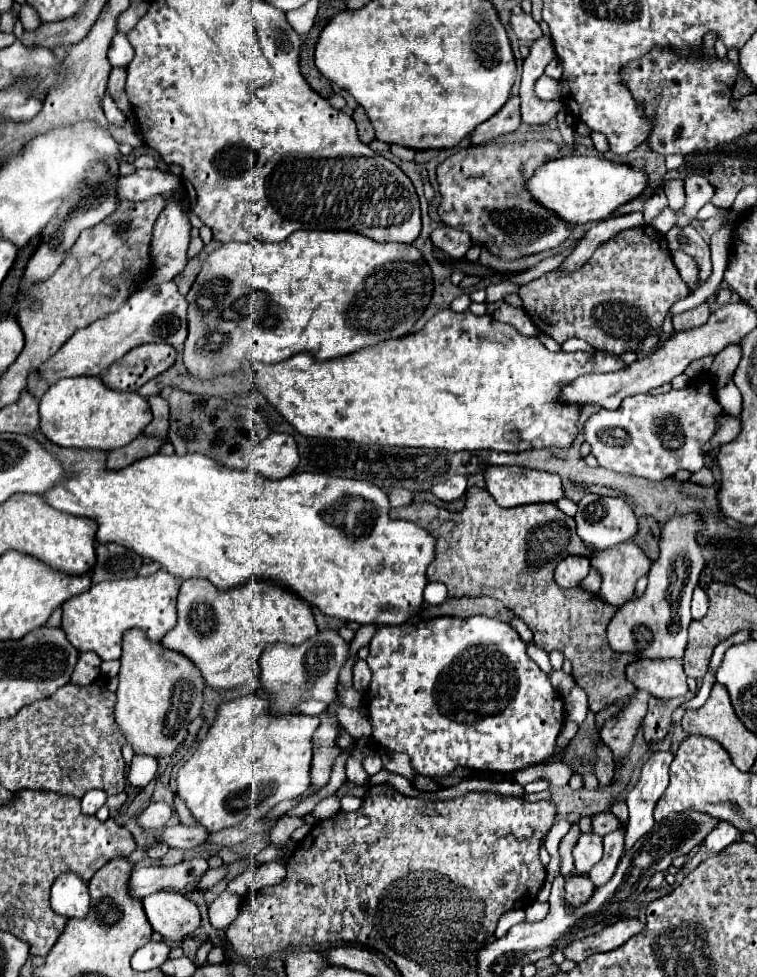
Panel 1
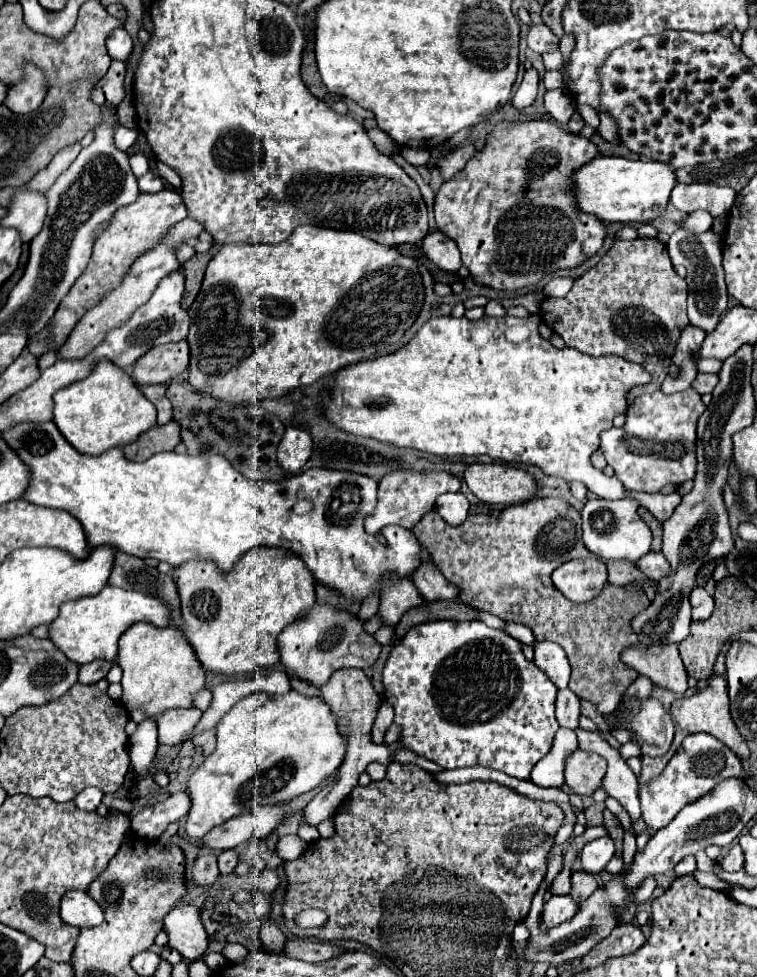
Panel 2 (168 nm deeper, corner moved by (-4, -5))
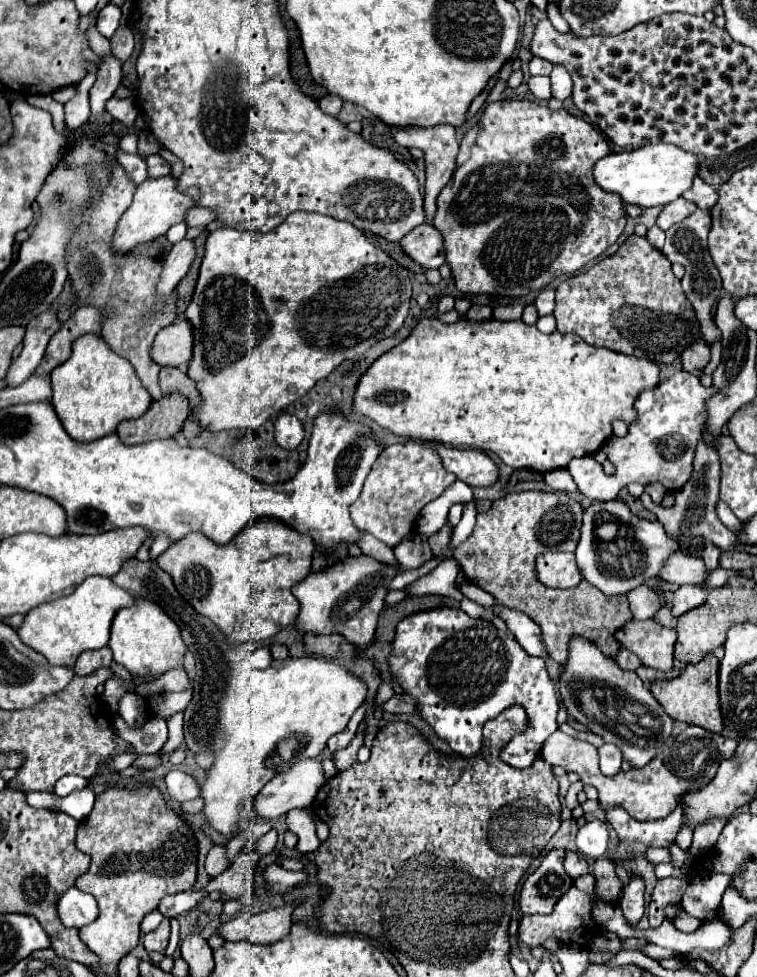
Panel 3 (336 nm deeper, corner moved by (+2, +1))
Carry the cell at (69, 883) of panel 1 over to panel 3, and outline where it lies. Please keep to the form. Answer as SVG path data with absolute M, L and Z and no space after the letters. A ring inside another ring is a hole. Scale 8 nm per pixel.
M69 887L59 897L57 913L65 927L75 927L75 929L93 923L95 917L99 915L97 901L89 893L79 891L77 887Z

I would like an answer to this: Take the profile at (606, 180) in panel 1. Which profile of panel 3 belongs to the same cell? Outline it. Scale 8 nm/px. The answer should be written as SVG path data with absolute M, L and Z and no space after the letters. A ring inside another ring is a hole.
M659 143L659 145L647 145L635 151L621 151L621 153L609 153L603 159L599 159L593 167L595 183L607 191L621 197L627 205L637 205L641 209L667 205L673 199L681 197L693 183L693 177L697 175L697 155L691 155L675 145Z

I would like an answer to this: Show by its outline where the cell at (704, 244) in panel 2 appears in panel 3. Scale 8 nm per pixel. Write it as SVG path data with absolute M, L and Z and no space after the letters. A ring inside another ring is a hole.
M697 209L693 215L689 215L685 221L681 223L675 223L673 227L667 229L667 241L665 241L665 247L663 247L663 255L671 261L671 263L681 263L685 267L685 275L681 279L683 283L683 291L695 311L695 317L697 317L697 323L699 323L699 331L701 331L701 337L707 345L713 345L713 343L719 343L721 341L721 335L719 335L719 329L713 321L713 305L721 299L721 277L719 277L719 271L711 259L711 253L707 251L707 233L711 229L711 213L709 211L703 211L703 209Z

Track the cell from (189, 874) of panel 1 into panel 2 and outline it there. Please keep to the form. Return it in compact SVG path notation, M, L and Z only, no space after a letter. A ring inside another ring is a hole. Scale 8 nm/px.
M209 853L203 857L197 857L195 867L193 867L193 881L197 885L207 885L211 887L219 877L219 869L217 869L217 855Z

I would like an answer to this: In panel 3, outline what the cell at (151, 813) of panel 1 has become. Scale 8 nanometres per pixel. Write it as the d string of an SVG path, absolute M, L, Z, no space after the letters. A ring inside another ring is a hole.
M171 771L171 773L167 773L165 783L167 783L167 793L169 793L171 801L183 803L183 801L199 797L199 785L197 785L197 781L191 775L183 773L183 771Z

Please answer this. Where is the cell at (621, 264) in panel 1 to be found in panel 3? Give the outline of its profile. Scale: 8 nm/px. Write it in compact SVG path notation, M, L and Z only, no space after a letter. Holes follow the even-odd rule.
M635 233L625 239L615 255L605 257L589 271L559 283L553 317L557 319L559 333L575 333L589 345L607 347L639 359L651 359L655 363L673 363L689 343L701 337L695 313L685 299L681 281L671 271L671 263L645 237Z

